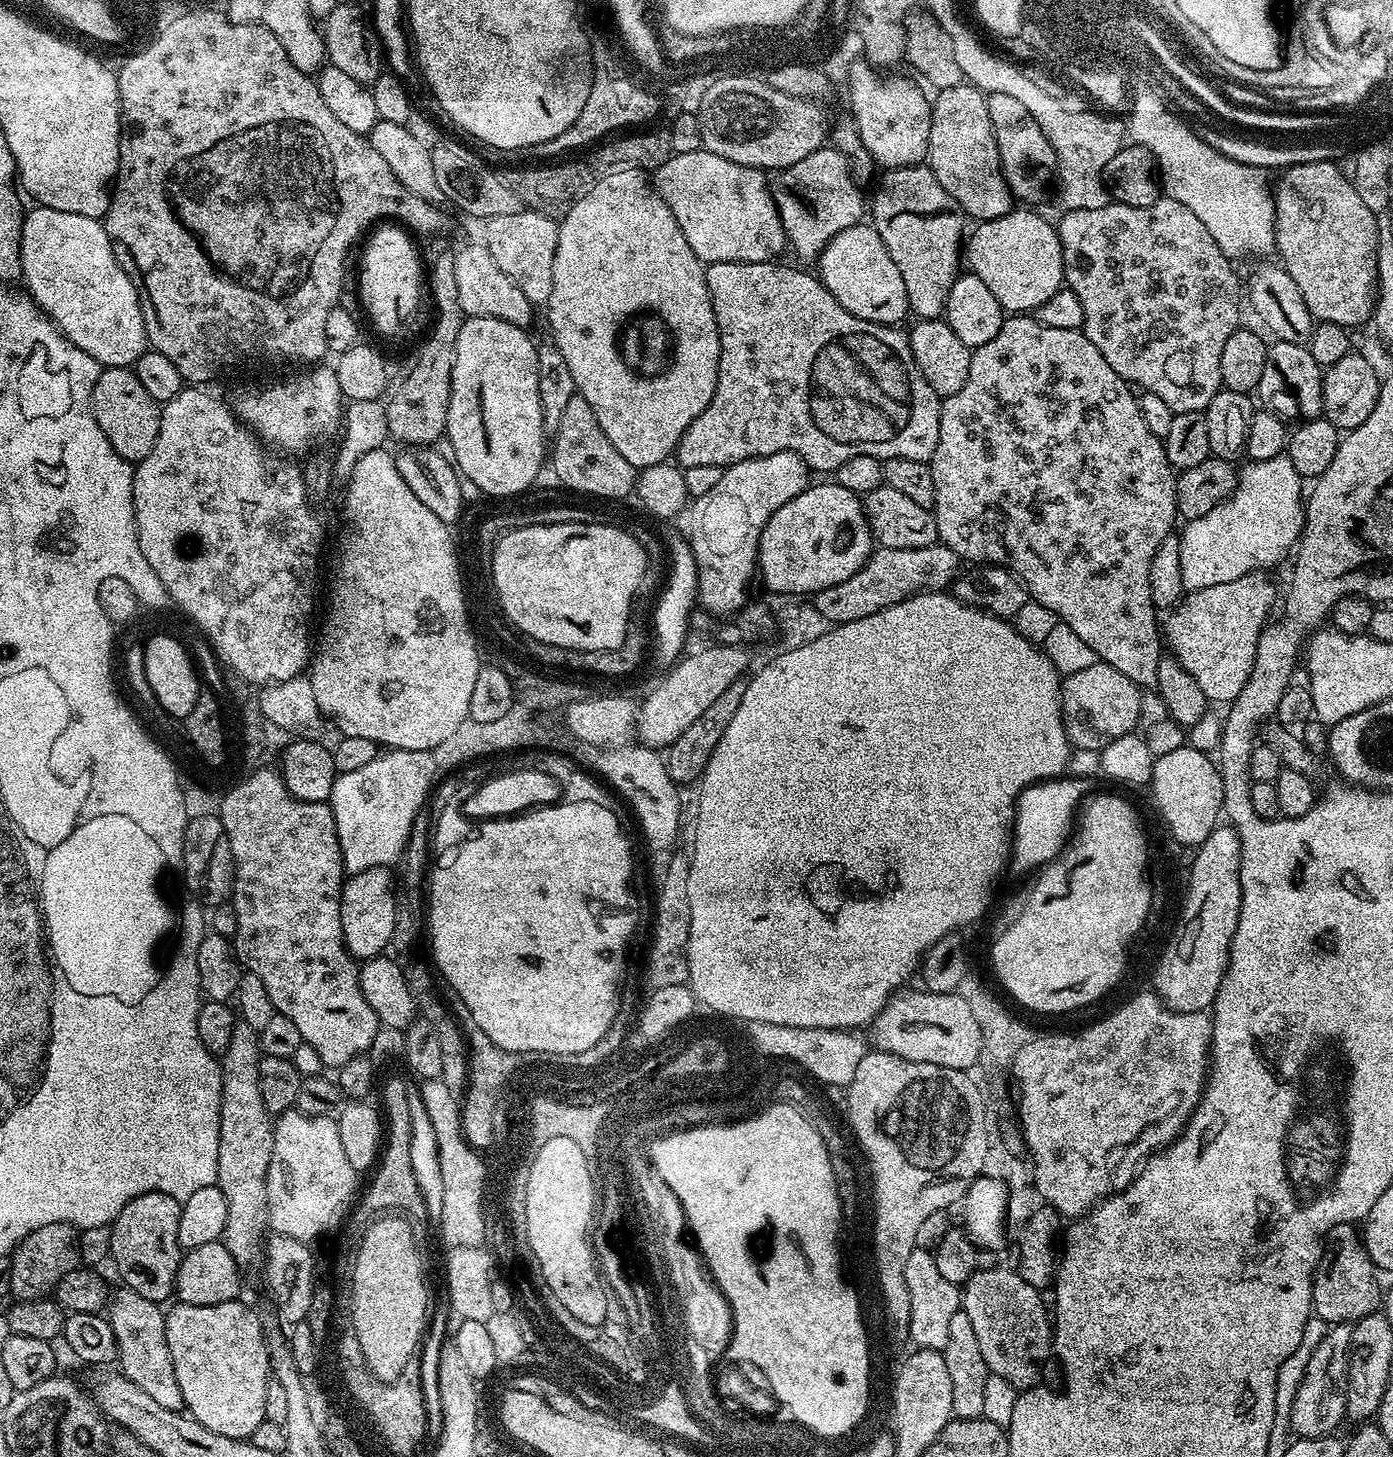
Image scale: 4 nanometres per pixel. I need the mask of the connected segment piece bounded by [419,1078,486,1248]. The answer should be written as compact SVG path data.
M439 1079L424 1080L419 1085L427 1117L434 1126L438 1144L438 1161L442 1168L443 1199L438 1229L452 1248L478 1248L484 1240L486 1214L480 1203L480 1177L485 1161L464 1136L464 1117L461 1097L450 1094L446 1082Z

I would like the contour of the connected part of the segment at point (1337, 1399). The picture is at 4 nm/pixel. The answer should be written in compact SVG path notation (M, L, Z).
M1335 1324L1329 1327L1318 1346L1312 1348L1309 1365L1303 1372L1302 1382L1291 1407L1289 1429L1301 1439L1331 1435L1347 1415L1347 1395L1335 1390L1332 1384L1332 1372L1340 1377L1347 1371L1347 1360L1352 1350L1352 1327L1349 1324Z

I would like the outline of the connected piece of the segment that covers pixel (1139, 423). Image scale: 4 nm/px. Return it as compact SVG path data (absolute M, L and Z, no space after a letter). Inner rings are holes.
M1028 314L1009 315L998 330L998 334L994 334L994 338L990 338L990 342L972 349L970 374L966 374L966 382L962 386L962 390L958 390L958 394L950 394L943 397L940 406L938 446L932 455L930 467L932 477L934 478L934 494L936 495L934 515L936 517L936 535L939 543L949 547L954 554L960 557L961 561L971 562L973 565L1003 564L1004 567L1009 568L1020 579L1033 601L1041 603L1047 610L1052 611L1058 618L1059 623L1070 626L1070 630L1074 630L1074 634L1078 634L1078 638L1082 638L1082 642L1086 642L1086 646L1090 646L1090 650L1094 650L1097 661L1114 666L1114 670L1122 670L1122 674L1126 674L1126 678L1133 680L1137 686L1145 686L1144 684L1149 684L1149 686L1155 685L1159 662L1162 657L1162 651L1160 651L1160 644L1162 648L1162 628L1159 623L1156 625L1158 611L1154 602L1151 601L1150 562L1153 561L1154 552L1158 550L1158 546L1162 544L1162 540L1167 536L1173 535L1174 528L1172 528L1172 523L1177 523L1178 520L1176 510L1177 473L1174 471L1171 462L1167 460L1163 439L1150 434L1150 426L1146 426L1146 418L1142 418L1142 410L1140 409L1137 393L1133 391L1128 381L1122 379L1118 374L1114 374L1113 368L1110 367L1110 362L1106 362L1106 358L1102 358L1102 354L1098 354L1098 346L1094 346L1094 342L1090 342L1090 338L1086 338L1081 329L1057 330L1055 326L1042 326L1039 320Z

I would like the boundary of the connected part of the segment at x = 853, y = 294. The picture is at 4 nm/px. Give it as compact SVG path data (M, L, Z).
M861 222L842 230L821 250L819 264L818 278L826 290L830 290L842 307L850 310L850 314L859 320L896 326L903 316L909 315L906 282L902 282L902 274L898 266L894 266L890 250L886 250L871 223Z

